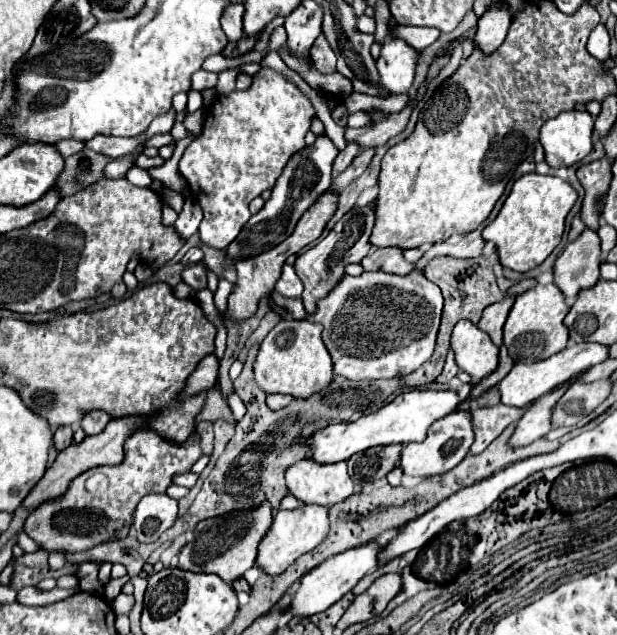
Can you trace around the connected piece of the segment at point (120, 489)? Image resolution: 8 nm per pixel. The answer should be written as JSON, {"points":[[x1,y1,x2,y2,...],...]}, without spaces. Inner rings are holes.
{"points":[[153,429,137,431,129,437,129,441,125,441,123,463,113,467,95,467,89,469,85,475,73,479,65,495,57,497,57,501,47,501,27,517,27,533,47,553,53,551,75,553,107,543,115,539,115,533,119,529,133,523,133,513,137,509,137,503,145,495,153,491,165,493,167,487,173,485,173,477,177,473,189,473,201,455,203,455,201,435,197,431,193,433,193,437,189,437,183,443,173,443,169,439,163,439],[93,473,105,473,109,479,109,487,101,495,85,489,85,481]]}

